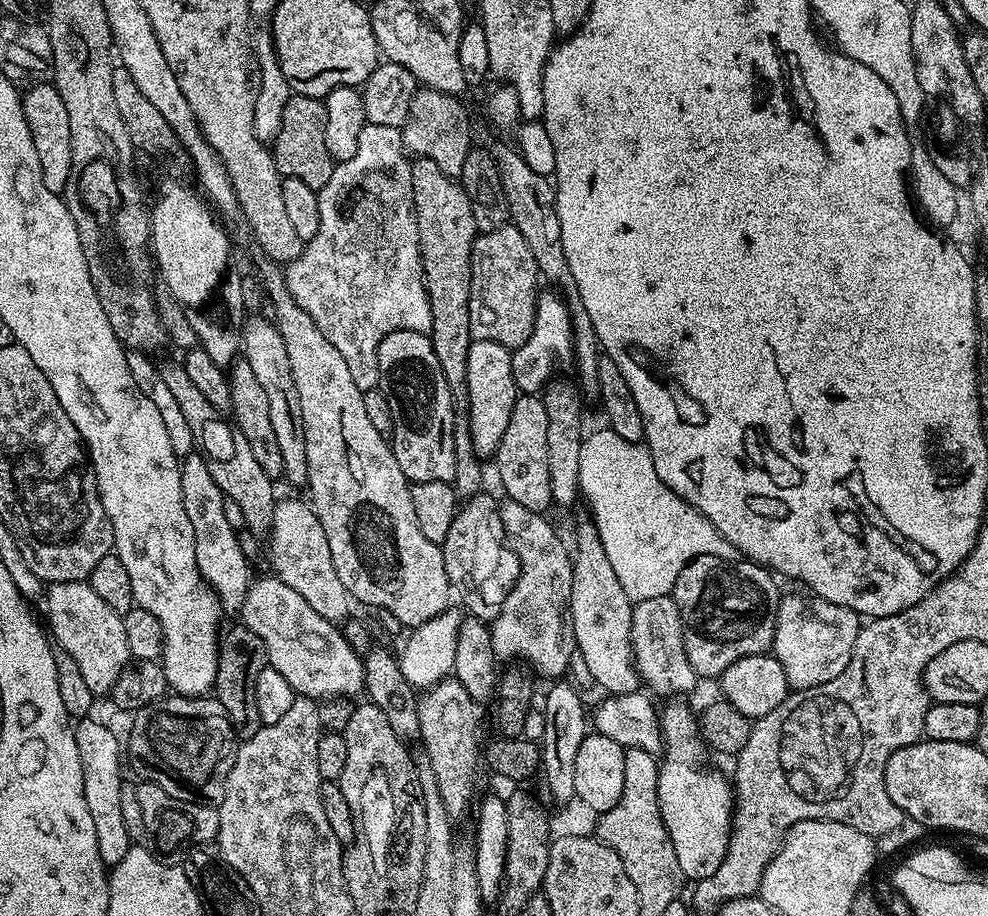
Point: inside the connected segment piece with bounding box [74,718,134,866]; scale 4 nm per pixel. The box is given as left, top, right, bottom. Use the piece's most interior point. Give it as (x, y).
(101, 780)

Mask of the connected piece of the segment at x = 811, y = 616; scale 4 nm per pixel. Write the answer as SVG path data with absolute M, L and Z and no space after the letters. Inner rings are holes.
M781 595L770 649L771 655L782 662L782 670L786 670L788 686L792 690L823 686L830 678L838 678L850 662L854 642L862 627L860 613L826 602L821 596L803 595Z

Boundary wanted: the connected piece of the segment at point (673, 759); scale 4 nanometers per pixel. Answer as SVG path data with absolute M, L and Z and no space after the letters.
M673 699L660 712L665 748L659 761L658 798L662 820L678 854L678 866L682 866L682 874L689 881L695 882L710 878L722 866L722 858L726 858L732 833L734 788L729 777L727 780L718 769L708 765L709 753L700 734L697 713L692 713L684 702Z

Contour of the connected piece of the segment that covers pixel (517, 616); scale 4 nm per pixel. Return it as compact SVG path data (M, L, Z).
M505 499L499 505L499 510L504 527L504 539L508 541L508 547L516 556L518 571L506 602L502 602L500 613L490 624L494 650L501 661L525 660L540 676L563 677L560 675L567 670L568 663L577 655L572 617L568 615L572 585L572 556L569 545L567 548L563 538L556 536L547 515L526 510L526 506L518 506L518 502L510 499Z

